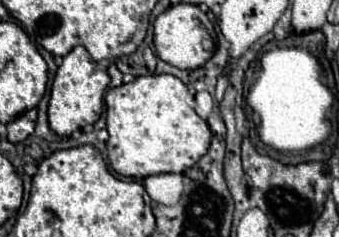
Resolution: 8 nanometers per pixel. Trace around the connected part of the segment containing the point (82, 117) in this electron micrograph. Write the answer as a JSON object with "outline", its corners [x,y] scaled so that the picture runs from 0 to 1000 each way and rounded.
{"outline":[[[221,194],[168,287],[150,422],[145,422],[145,532],[174,574],[209,574],[221,549],[239,549],[257,523],[280,523],[304,473],[304,397],[322,363],[322,312],[286,278],[245,194]]]}

